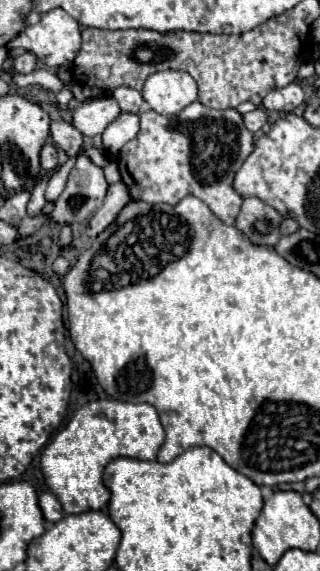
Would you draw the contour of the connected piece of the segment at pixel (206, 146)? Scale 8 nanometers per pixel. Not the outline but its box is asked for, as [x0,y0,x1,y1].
[118,102,254,224]

